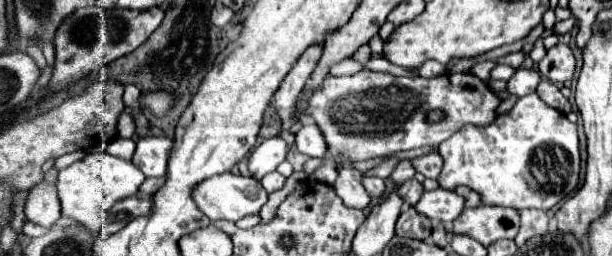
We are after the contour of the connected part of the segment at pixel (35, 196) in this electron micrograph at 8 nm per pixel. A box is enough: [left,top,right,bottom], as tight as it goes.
[24,180,60,228]

